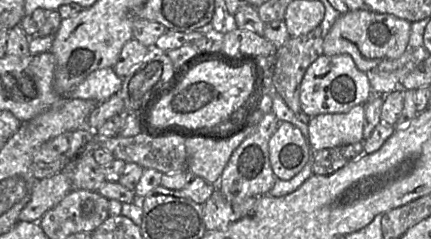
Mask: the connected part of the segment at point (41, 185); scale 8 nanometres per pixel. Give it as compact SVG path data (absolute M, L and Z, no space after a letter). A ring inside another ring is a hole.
M65 172L38 180L31 200L19 215L19 221L39 222L52 208L58 205L73 190Z

